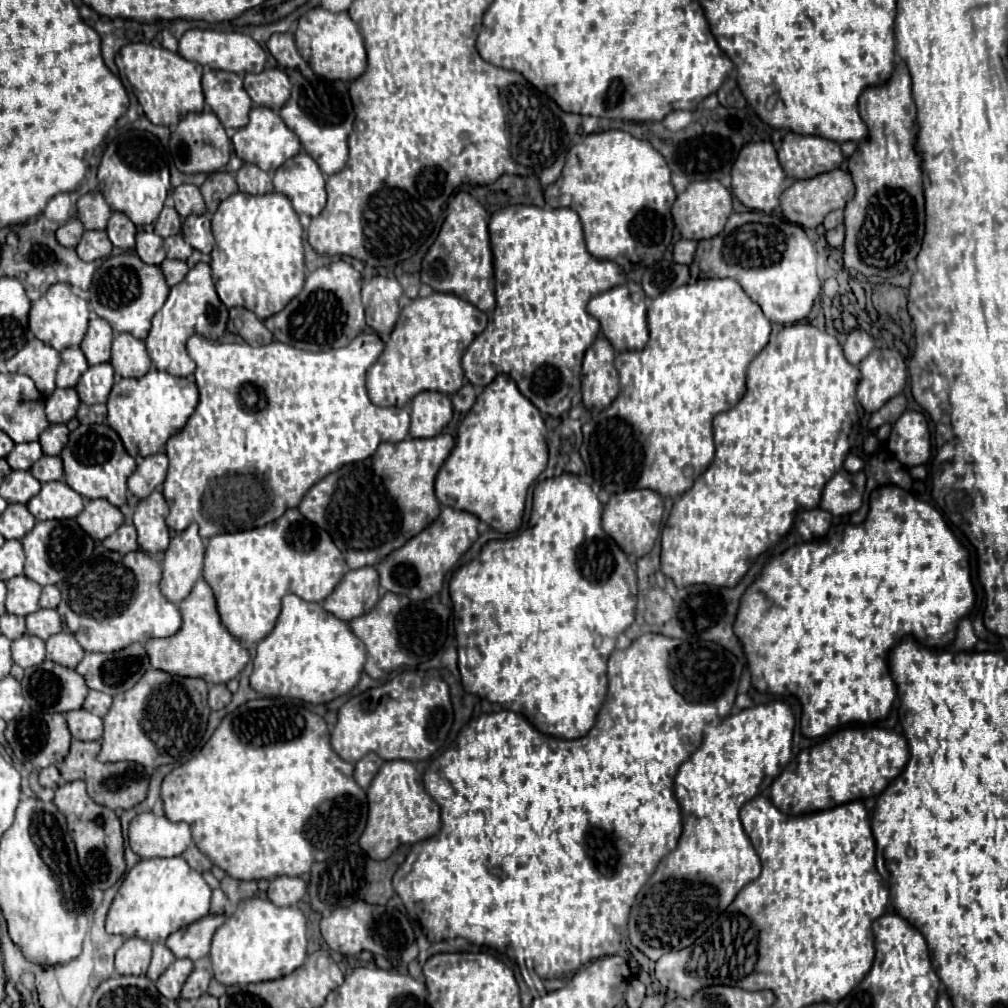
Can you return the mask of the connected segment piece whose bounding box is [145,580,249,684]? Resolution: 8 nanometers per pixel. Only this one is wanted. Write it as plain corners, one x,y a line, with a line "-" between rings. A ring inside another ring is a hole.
199,580
195,584
195,588
191,590
189,598
185,598
179,604
179,608
183,614
181,630
175,636
153,638
153,640
147,640
147,644
145,644
151,666
165,670
169,674
205,678
205,682
209,682
209,684
223,684
223,682
229,682
231,678
235,678
249,662
249,652
223,626
211,586
205,580

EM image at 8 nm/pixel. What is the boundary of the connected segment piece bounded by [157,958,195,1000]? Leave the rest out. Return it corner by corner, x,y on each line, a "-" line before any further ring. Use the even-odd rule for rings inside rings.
189,958
175,960
173,966
169,966
169,970
157,980
157,990
169,1000
177,1000
183,984
185,984
187,976
193,972
193,968
195,968
195,964

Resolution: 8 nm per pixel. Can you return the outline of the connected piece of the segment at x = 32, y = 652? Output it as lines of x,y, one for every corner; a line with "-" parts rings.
23,634
19,640
13,640
11,652
13,652
13,662
19,664
21,668
37,666
45,660
45,642
37,636

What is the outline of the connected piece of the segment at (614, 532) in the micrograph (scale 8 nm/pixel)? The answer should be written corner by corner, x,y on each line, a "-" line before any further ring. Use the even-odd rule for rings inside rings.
627,490
621,494
613,494
611,500
605,504
603,512
603,530
621,546
625,554
631,556
645,556
651,552
655,538
661,530
663,518
663,500
653,490

